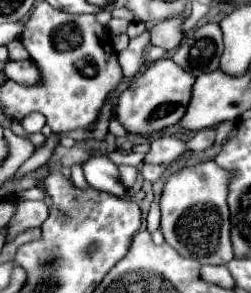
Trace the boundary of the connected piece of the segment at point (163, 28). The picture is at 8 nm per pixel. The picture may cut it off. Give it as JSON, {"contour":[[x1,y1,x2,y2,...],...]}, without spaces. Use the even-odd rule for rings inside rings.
{"contour":[[177,17,177,19,169,19,169,21,157,23,150,30,151,43,154,46,163,47,167,51,173,51,183,39,183,35,181,35,181,21,183,19]]}

